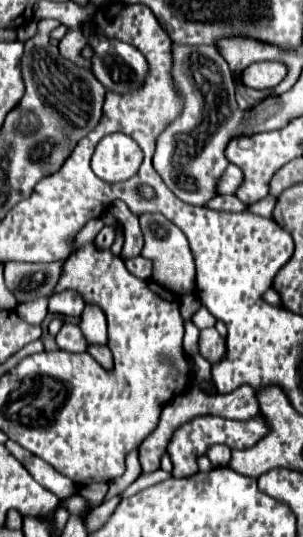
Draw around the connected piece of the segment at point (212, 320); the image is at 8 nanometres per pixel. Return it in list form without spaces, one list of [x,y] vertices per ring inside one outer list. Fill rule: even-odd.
[[[200,305],[200,309],[194,313],[194,316],[192,317],[192,322],[197,326],[200,327],[200,329],[204,329],[204,327],[213,327],[216,324],[216,318],[204,305]],[[196,313],[205,313],[205,314],[198,314]]]

